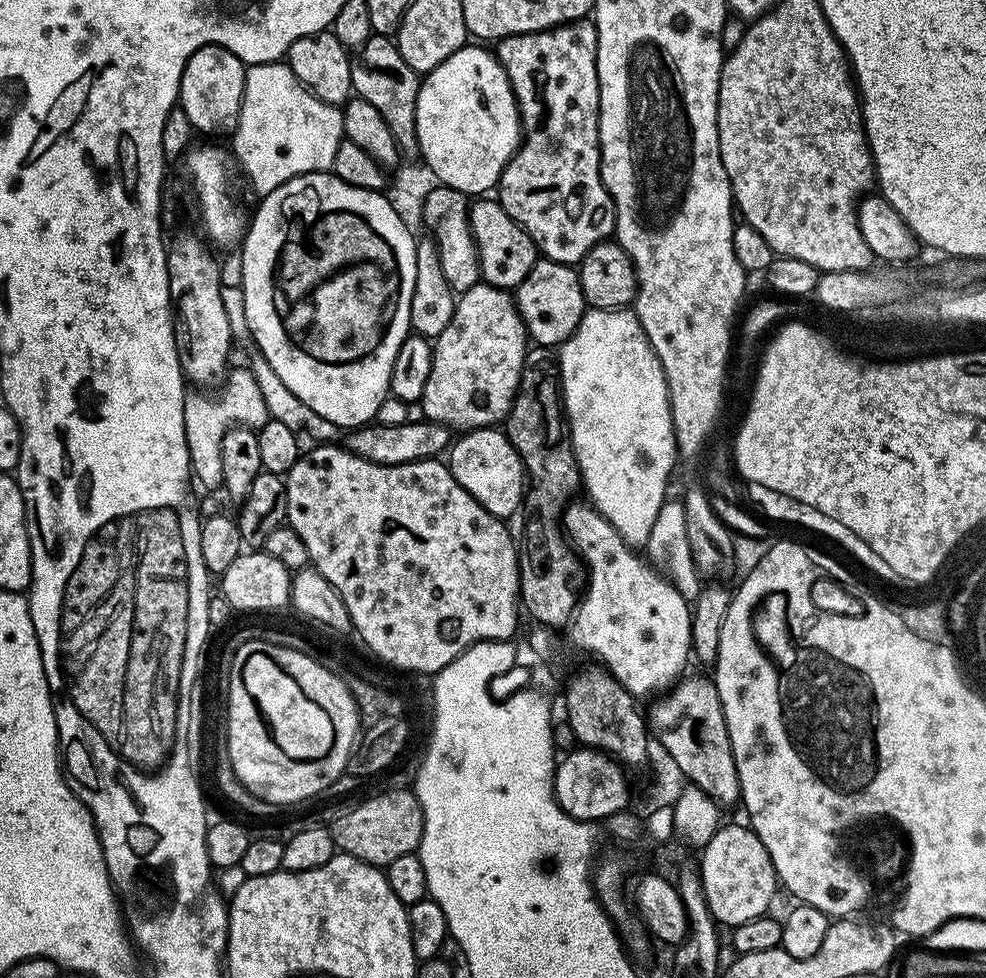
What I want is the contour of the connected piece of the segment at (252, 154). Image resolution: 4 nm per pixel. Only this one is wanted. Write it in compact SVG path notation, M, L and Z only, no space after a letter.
M287 63L253 64L244 74L244 101L240 111L240 123L231 137L231 151L244 167L252 188L259 194L273 192L290 178L307 172L322 172L331 169L334 154L344 139L343 111L337 105L322 102L304 83L288 69Z

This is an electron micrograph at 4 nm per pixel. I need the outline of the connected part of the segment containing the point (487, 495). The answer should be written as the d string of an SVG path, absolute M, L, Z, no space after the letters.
M493 426L474 428L459 438L461 440L457 444L455 441L446 452L446 463L454 479L490 514L509 518L519 508L521 511L526 500L526 473L518 450L514 450L507 435Z

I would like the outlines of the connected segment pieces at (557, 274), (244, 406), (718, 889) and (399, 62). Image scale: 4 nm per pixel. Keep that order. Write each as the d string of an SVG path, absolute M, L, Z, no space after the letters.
M547 258L537 259L530 274L515 288L514 299L531 343L547 349L568 340L586 311L579 271L571 264L559 264Z
M250 370L227 373L221 390L217 396L207 396L207 391L192 390L184 397L184 421L186 422L186 442L190 450L192 474L208 488L219 489L224 482L222 474L222 438L226 430L243 426L259 430L270 418L266 410L266 402L262 402L262 390L258 390L258 382Z
M725 823L718 827L708 844L702 848L704 857L698 863L710 914L720 926L735 926L765 915L771 909L768 907L778 889L776 871L766 846L762 846L758 834L751 827L741 824Z
M373 35L358 49L359 62L352 65L352 91L359 99L370 102L386 126L390 126L390 134L394 134L394 142L405 157L415 157L420 151L416 137L416 99L420 89L421 77L402 58L400 47L395 39Z

